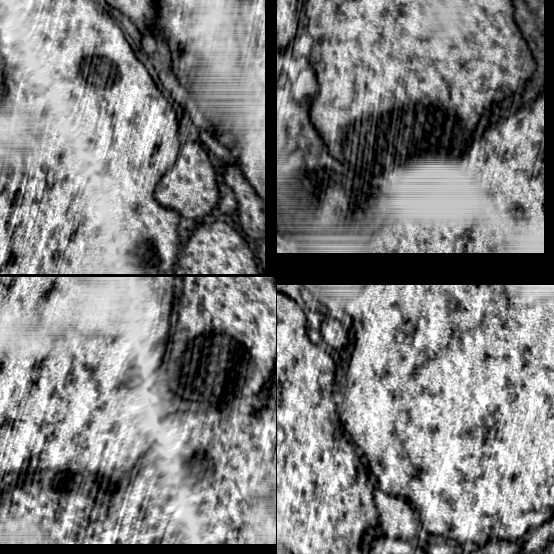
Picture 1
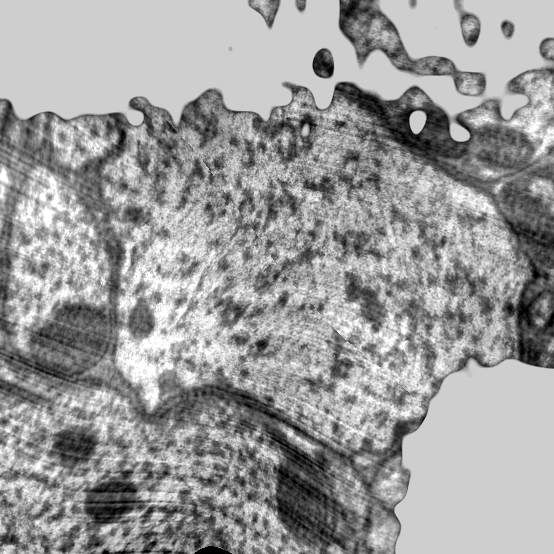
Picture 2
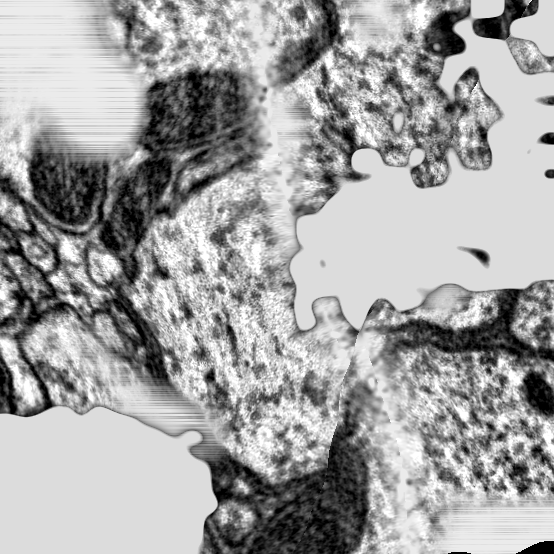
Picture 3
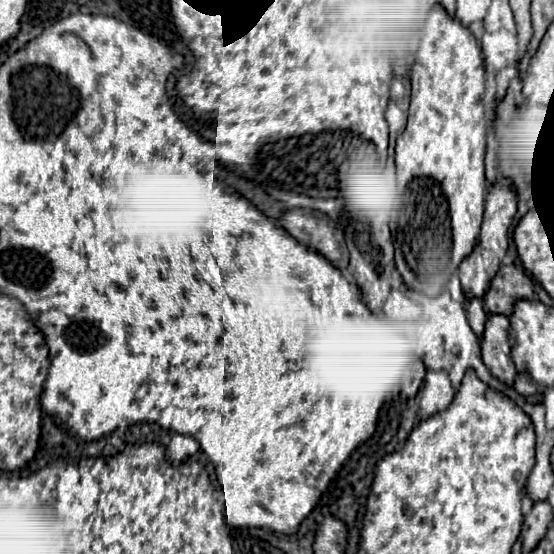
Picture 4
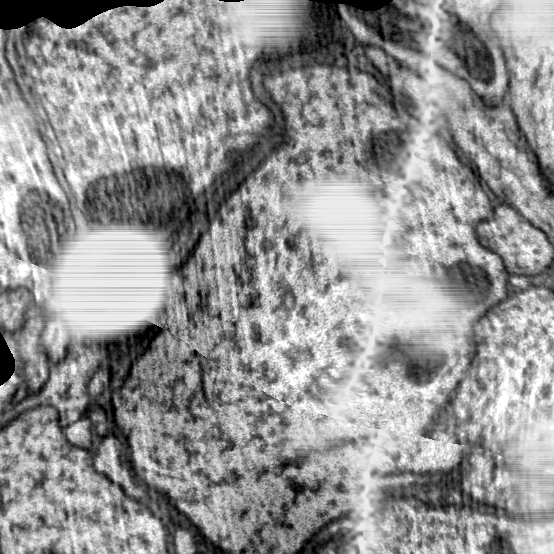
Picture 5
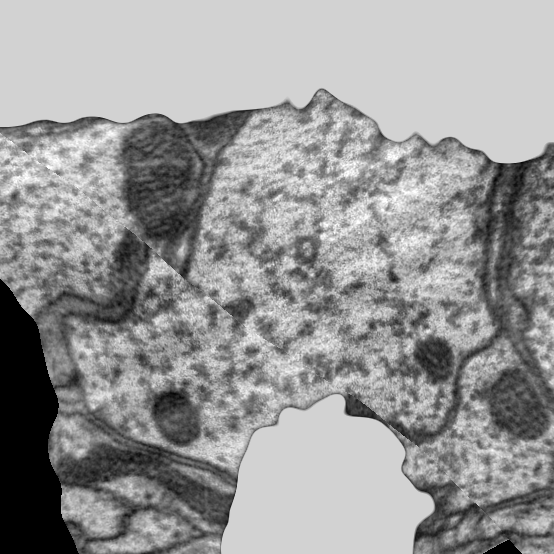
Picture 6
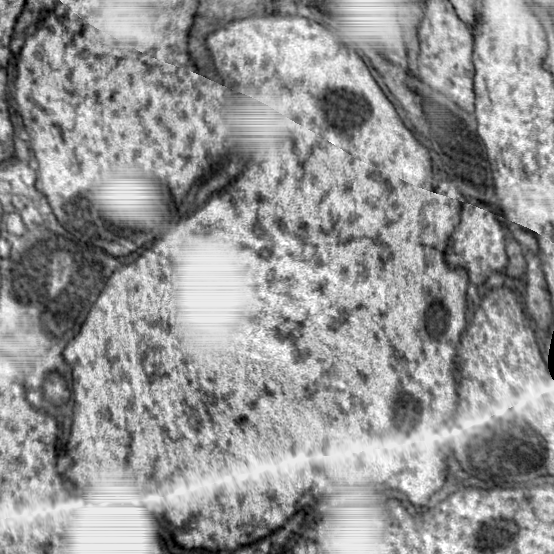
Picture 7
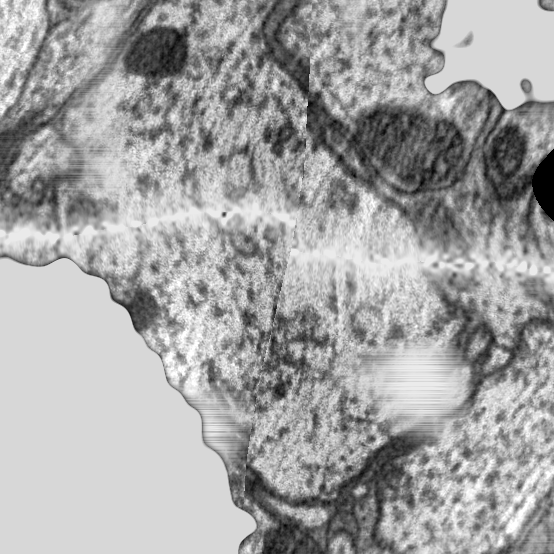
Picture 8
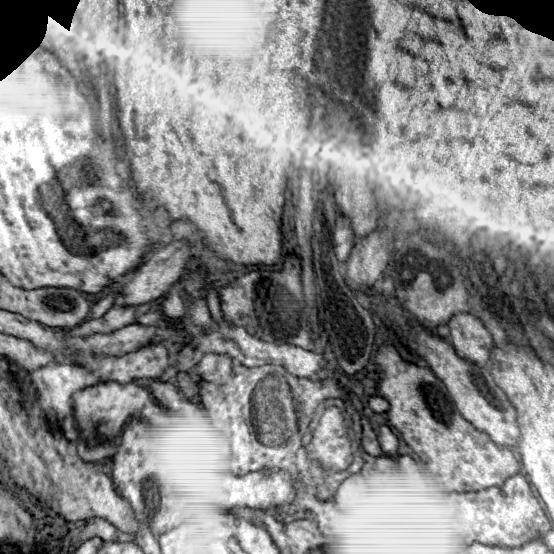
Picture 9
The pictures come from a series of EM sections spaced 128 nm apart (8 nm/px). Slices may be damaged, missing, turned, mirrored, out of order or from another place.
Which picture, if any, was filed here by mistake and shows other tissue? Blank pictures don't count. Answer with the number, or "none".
9

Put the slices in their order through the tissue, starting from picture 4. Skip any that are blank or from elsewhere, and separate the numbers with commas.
4, 3, 5, 8, 6, 7, 1, 2

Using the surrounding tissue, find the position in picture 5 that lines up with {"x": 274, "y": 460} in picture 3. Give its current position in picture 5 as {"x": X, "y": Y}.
{"x": 252, "y": 541}

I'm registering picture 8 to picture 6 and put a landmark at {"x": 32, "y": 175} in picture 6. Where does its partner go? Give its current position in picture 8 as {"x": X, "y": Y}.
{"x": 430, "y": 57}

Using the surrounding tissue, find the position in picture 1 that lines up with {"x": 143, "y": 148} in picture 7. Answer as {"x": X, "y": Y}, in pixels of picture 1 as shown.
{"x": 438, "y": 68}

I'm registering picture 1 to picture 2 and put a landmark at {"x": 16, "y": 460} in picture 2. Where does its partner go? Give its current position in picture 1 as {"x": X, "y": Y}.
{"x": 234, "y": 491}

